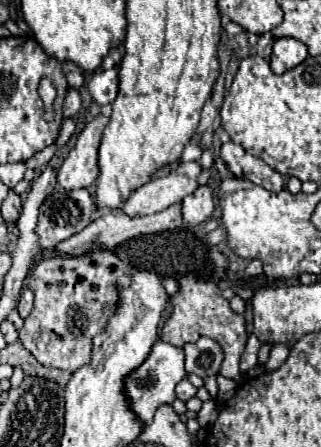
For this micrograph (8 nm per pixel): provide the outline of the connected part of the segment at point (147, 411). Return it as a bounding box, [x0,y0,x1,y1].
[126,341,186,421]

